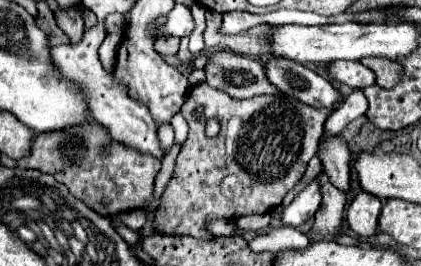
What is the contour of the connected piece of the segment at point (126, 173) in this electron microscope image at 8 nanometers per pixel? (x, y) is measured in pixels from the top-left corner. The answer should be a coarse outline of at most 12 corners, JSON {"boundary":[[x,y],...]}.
{"boundary":[[95,121],[35,135],[39,169],[105,217],[153,211],[161,161]]}

